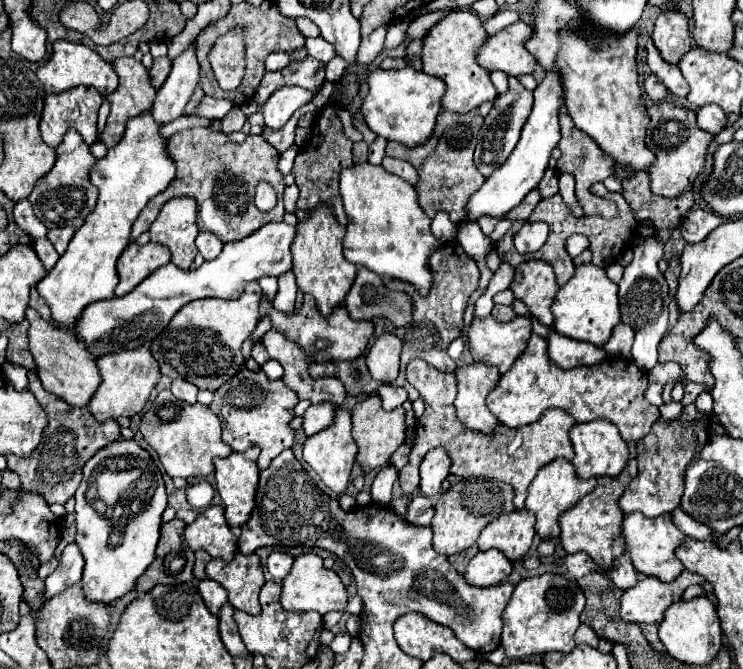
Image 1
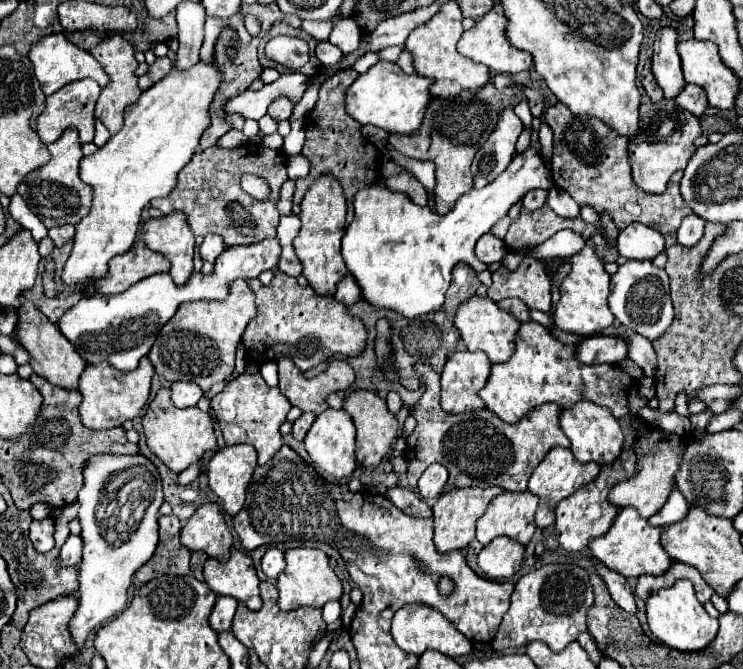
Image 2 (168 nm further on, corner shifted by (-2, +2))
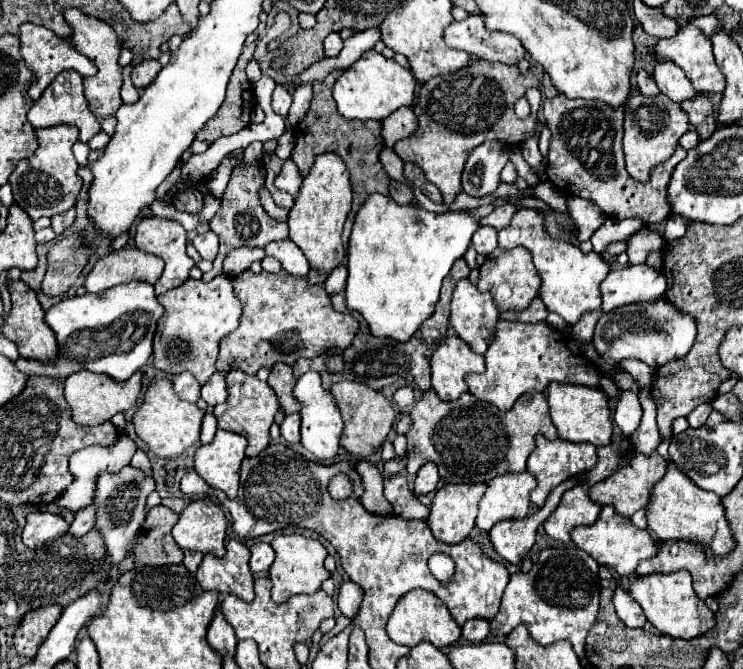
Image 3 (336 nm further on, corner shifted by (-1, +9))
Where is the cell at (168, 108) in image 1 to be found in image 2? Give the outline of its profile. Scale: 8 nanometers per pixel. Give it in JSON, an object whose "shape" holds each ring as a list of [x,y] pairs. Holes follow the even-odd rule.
{"shape":[[[182,2],[176,8],[178,20],[178,40],[180,48],[176,52],[176,70],[188,70],[200,62],[200,46],[204,40],[204,6],[196,2]]]}

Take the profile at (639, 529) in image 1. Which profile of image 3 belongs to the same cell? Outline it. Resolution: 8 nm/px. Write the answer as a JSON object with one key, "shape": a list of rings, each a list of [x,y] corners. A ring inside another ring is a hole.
{"shape":[[[611,505],[601,507],[601,515],[599,515],[599,519],[593,525],[575,527],[571,531],[571,541],[579,549],[583,549],[587,555],[591,555],[599,565],[607,565],[613,571],[617,571],[619,575],[633,575],[637,565],[639,565],[639,561],[651,559],[655,555],[655,551],[657,551],[657,543],[649,535],[649,531],[633,527],[631,519],[617,515]]]}

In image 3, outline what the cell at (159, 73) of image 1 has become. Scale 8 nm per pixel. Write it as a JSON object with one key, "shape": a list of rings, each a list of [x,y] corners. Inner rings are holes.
{"shape":[[[147,59],[147,61],[141,61],[139,65],[135,65],[133,73],[131,73],[131,79],[133,79],[133,85],[137,89],[143,89],[147,87],[155,75],[161,71],[161,63],[159,61],[153,61],[153,59]]]}

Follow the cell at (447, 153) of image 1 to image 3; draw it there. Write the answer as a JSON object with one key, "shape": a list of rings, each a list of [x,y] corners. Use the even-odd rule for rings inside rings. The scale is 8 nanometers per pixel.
{"shape":[[[471,59],[471,63],[467,67],[453,71],[451,75],[443,75],[443,77],[437,75],[435,79],[429,79],[427,83],[423,83],[417,97],[415,97],[413,111],[419,119],[419,129],[413,135],[409,135],[407,139],[397,141],[395,153],[405,163],[417,163],[425,171],[425,177],[441,189],[445,205],[451,205],[455,201],[457,193],[461,191],[461,173],[463,173],[463,165],[467,161],[467,155],[475,147],[489,141],[491,137],[505,137],[505,143],[511,149],[511,147],[519,147],[521,143],[525,143],[529,137],[535,135],[537,115],[529,115],[525,119],[519,119],[513,111],[515,101],[521,99],[529,87],[539,87],[539,79],[531,71],[521,73],[517,65],[489,63],[489,61],[481,61],[481,59]]]}

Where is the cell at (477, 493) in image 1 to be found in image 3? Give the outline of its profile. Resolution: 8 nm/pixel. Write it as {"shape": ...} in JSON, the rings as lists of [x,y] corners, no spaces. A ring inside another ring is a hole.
{"shape":[[[463,483],[437,489],[431,515],[427,519],[429,529],[439,541],[461,543],[475,527],[477,505],[485,493],[485,483]]]}

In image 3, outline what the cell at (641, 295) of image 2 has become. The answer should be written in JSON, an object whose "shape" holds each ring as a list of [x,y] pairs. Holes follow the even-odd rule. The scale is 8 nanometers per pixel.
{"shape":[[[629,265],[621,269],[611,269],[601,283],[601,311],[611,311],[635,301],[659,299],[665,289],[665,275],[653,267]]]}

